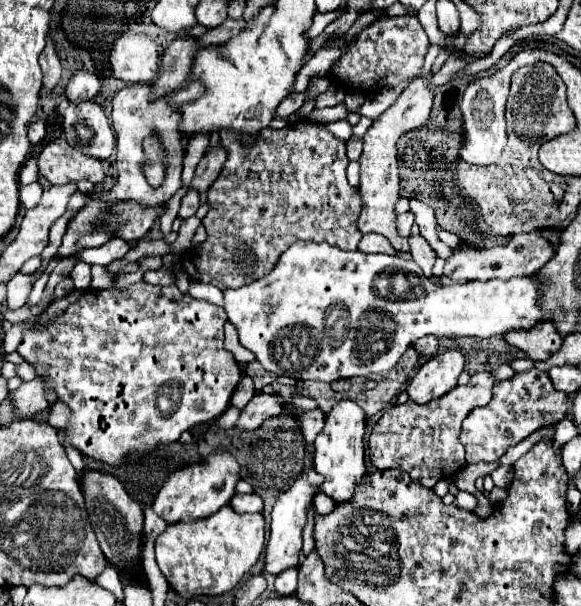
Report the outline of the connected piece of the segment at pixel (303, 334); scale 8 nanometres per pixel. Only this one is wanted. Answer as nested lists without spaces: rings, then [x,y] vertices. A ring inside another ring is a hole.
[[[300,240],[292,244],[276,262],[276,266],[262,276],[240,288],[224,290],[224,310],[228,320],[238,328],[240,342],[256,354],[256,360],[276,376],[292,376],[298,380],[322,380],[334,382],[340,378],[364,376],[388,372],[406,348],[426,336],[436,334],[438,338],[450,336],[502,336],[506,330],[530,328],[540,320],[550,320],[536,306],[536,282],[534,278],[512,278],[512,280],[486,280],[486,282],[460,282],[454,286],[436,286],[420,270],[420,266],[408,254],[364,254],[364,252],[344,252],[330,244],[316,244]],[[368,310],[390,312],[396,322],[396,330],[388,336],[378,336],[378,340],[366,340],[366,354],[358,356],[358,336],[360,318]]]

